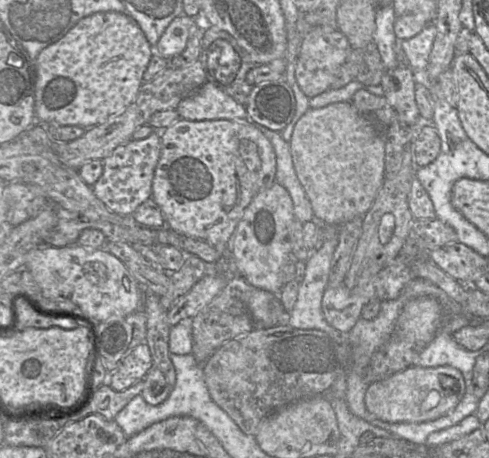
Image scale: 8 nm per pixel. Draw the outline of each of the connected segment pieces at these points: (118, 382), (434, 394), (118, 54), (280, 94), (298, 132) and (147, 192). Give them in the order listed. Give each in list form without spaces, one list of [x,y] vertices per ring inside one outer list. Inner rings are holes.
[[[143,342],[124,358],[113,373],[109,373],[107,383],[113,390],[123,391],[143,379],[153,367],[149,347]]]
[[[411,366],[369,385],[365,394],[367,410],[389,423],[419,423],[438,419],[457,407],[466,394],[463,374],[451,366]]]
[[[98,12],[81,19],[74,25],[59,41],[45,47],[35,60],[36,84],[34,89],[34,112],[35,119],[41,124],[59,124],[69,126],[80,126],[89,129],[106,122],[109,118],[123,112],[136,98],[143,83],[143,75],[149,61],[155,52],[149,44],[145,34],[137,23],[129,16],[120,12]]]
[[[280,79],[254,85],[245,107],[254,124],[281,133],[295,114],[296,101],[291,87]]]
[[[338,102],[318,109],[310,107],[296,123],[289,142],[294,169],[315,216],[324,223],[338,227],[357,217],[363,217],[373,205],[385,179],[385,139],[376,127],[378,122],[374,117],[361,114],[350,102]]]
[[[154,130],[148,137],[131,139],[102,160],[103,173],[91,187],[104,205],[119,215],[130,216],[143,202],[151,198],[152,181],[161,152],[160,132]]]

